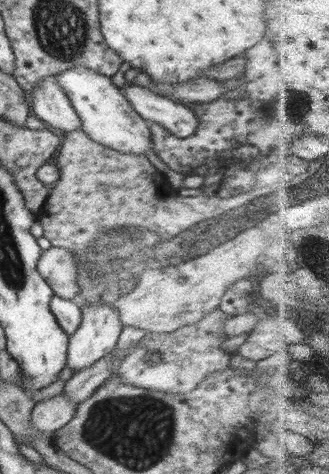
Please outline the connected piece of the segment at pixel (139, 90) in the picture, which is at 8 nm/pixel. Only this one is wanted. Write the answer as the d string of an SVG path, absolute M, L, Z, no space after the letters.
M129 82L122 90L132 108L149 124L158 123L182 139L196 133L199 116L186 105L153 93L143 83Z

